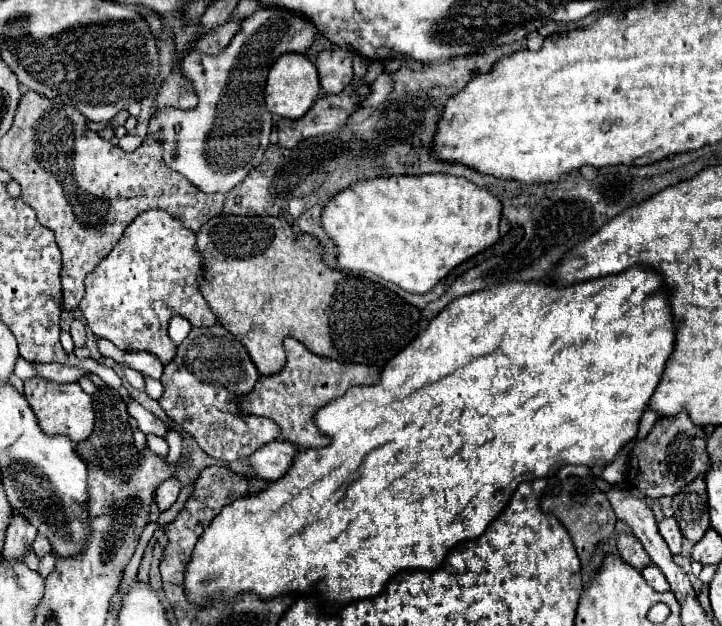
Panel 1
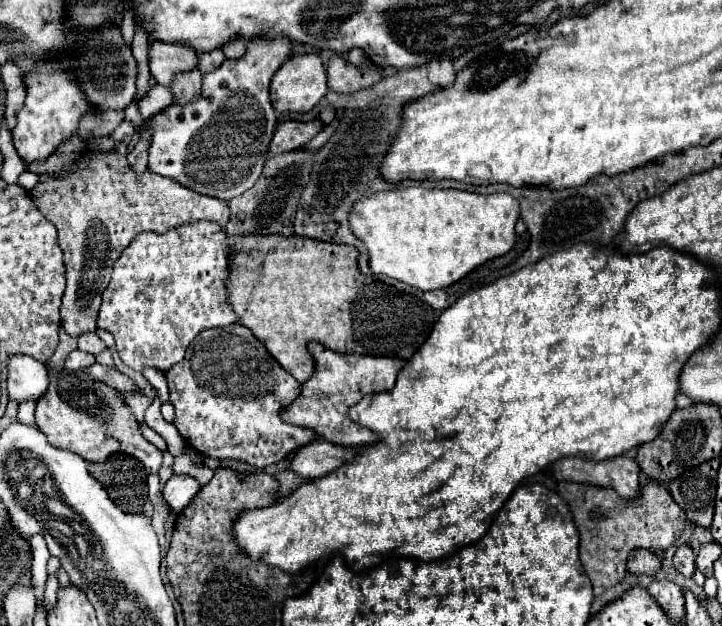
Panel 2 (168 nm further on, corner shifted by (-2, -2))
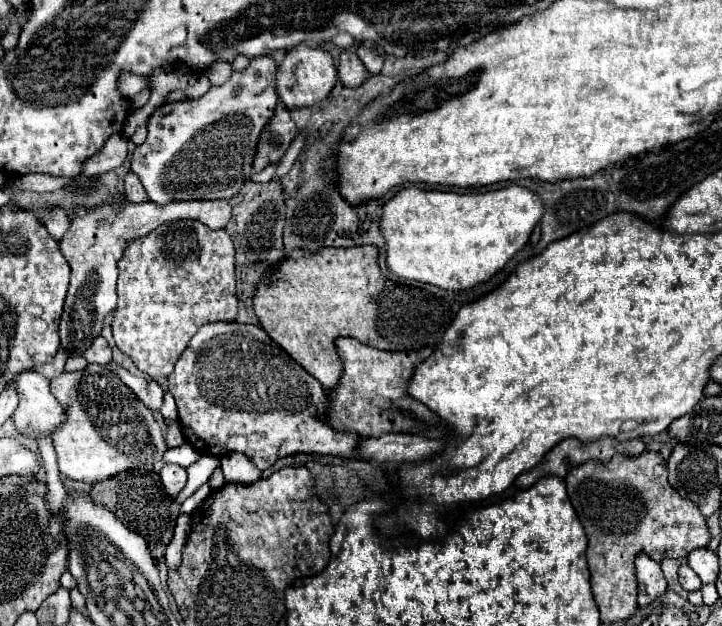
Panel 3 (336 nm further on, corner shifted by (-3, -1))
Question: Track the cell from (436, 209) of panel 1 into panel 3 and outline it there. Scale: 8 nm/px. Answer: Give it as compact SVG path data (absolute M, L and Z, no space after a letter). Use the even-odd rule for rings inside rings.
M508 185L492 193L458 195L448 191L432 191L408 187L394 195L382 209L382 235L388 243L386 261L394 275L436 285L440 289L458 293L488 281L528 243L534 227L544 213L542 199L526 187Z

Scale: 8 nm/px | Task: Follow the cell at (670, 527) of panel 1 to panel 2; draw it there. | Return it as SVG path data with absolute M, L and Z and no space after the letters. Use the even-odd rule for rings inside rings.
M687 544L677 546L677 552L673 554L673 566L677 572L681 572L683 576L693 576L695 572L695 562L693 562L693 550Z

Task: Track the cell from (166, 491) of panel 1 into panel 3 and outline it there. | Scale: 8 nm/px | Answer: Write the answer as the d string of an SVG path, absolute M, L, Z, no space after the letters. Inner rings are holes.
M172 463L164 465L160 471L160 477L162 477L162 485L166 493L172 497L178 495L186 485L186 469L180 465L172 465Z

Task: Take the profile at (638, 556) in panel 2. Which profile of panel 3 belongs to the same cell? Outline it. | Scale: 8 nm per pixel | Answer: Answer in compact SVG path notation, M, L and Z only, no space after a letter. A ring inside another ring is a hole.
M648 555L636 557L636 571L638 571L638 603L640 607L648 607L654 599L666 593L668 583L662 575L660 563L652 561Z

